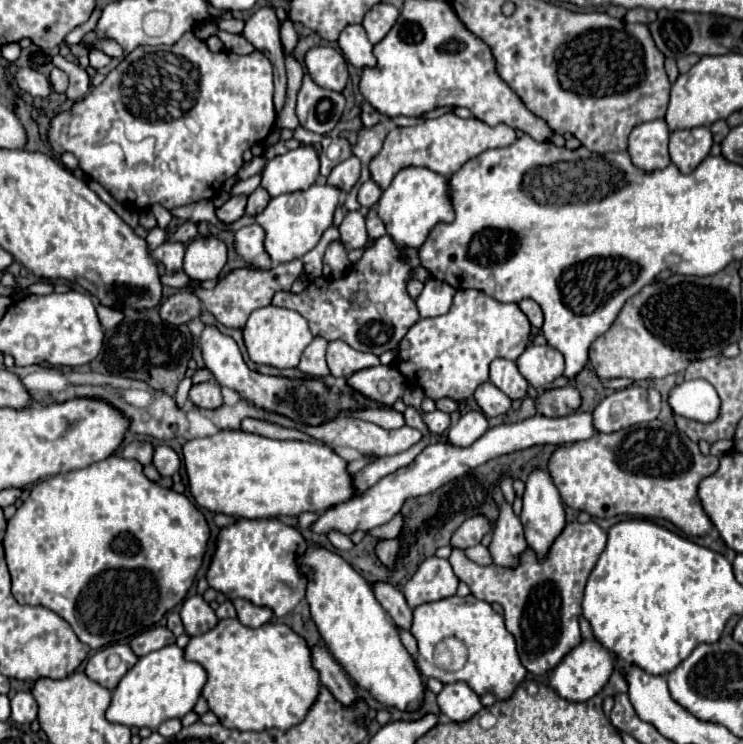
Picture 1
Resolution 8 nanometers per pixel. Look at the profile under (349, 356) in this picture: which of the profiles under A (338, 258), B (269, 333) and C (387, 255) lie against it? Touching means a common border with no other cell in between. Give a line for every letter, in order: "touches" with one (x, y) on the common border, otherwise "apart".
A: apart
B: apart
C: touches (354, 347)

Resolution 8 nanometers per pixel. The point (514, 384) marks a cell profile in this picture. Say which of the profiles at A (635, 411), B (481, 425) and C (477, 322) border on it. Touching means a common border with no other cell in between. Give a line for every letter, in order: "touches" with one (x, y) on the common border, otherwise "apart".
A: apart
B: apart
C: touches (494, 359)

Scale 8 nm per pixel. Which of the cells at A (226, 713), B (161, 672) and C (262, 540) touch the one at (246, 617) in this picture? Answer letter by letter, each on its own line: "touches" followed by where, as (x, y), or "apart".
A: touches (249, 626)
B: apart
C: touches (255, 604)

